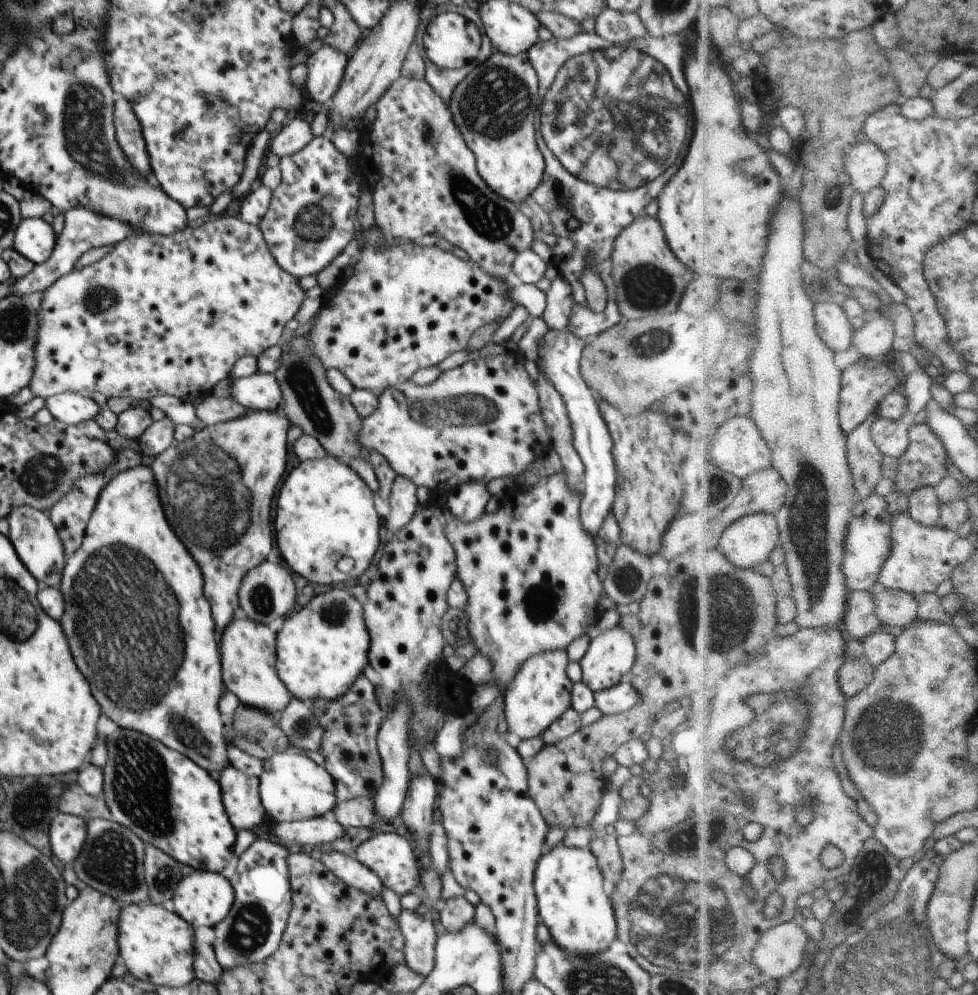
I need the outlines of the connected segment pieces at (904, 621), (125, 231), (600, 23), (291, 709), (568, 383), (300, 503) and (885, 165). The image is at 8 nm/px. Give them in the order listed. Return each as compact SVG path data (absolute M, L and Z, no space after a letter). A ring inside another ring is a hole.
M885 589L876 598L876 612L882 623L911 627L920 623L920 597L902 590Z
M76 206L70 208L64 214L64 226L62 232L57 235L57 241L50 254L50 258L46 262L36 264L26 276L22 278L12 279L10 282L10 294L12 296L26 296L34 294L34 292L43 292L49 286L52 286L60 276L72 272L76 267L75 262L88 250L92 248L100 248L102 246L113 246L130 238L130 236L138 235L136 226L122 222L118 218L110 218L104 214L98 214L86 206Z
M605 9L595 17L595 33L611 45L627 45L647 37L646 26L637 13Z
M290 698L290 704L281 711L279 728L289 739L289 745L294 745L306 752L320 753L320 740L322 740L322 726L318 724L307 702Z
M567 329L562 332L548 330L539 346L539 370L560 392L567 409L573 433L573 446L584 464L584 490L580 494L580 524L592 538L610 521L610 513L616 495L616 466L612 458L612 438L606 422L600 414L599 402L582 379L580 360L585 348L583 338L572 335Z
M324 456L319 460L308 460L307 462L300 462L299 466L296 466L284 480L280 492L278 492L278 500L276 500L276 516L274 516L274 532L276 532L276 544L280 548L280 554L284 559L284 562L300 576L310 580L310 582L328 582L328 584L347 584L350 580L357 580L372 564L374 560L374 554L380 546L380 526L382 526L382 518L378 516L376 508L374 505L374 492L370 490L370 486L366 485L366 482L360 478L352 468L346 463L342 463L338 458L334 456ZM342 558L352 558L354 559L354 568L350 573L340 574L337 566L338 561Z
M866 139L850 146L846 154L846 170L852 176L855 190L867 196L879 188L889 174L889 155L876 142Z

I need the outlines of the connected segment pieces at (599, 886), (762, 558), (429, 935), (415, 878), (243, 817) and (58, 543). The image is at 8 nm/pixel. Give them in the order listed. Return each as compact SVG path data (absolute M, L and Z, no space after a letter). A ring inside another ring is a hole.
M563 842L556 844L552 850L544 850L538 858L534 870L534 894L540 919L550 932L555 944L564 952L578 956L599 954L607 950L616 938L616 918L611 898L604 893L603 873L599 870L597 859L589 848L570 848Z
M760 512L745 518L740 518L730 526L722 536L719 548L729 556L730 560L741 568L756 568L764 564L766 560L771 561L774 550L778 549L781 542L781 527L779 526L777 515Z
M403 909L396 920L404 936L405 965L420 976L429 976L435 962L435 921Z
M379 832L373 838L362 842L356 850L356 860L370 868L381 879L382 885L396 892L398 897L409 894L420 884L418 858L412 848L412 843L396 833Z
M231 765L218 780L224 810L236 832L264 822L265 812L259 796L259 778L246 776Z
M16 506L10 510L7 520L9 524L8 538L30 575L34 576L40 585L60 586L67 556L62 548L62 540L58 538L58 530L52 524L48 513L32 508L32 506Z

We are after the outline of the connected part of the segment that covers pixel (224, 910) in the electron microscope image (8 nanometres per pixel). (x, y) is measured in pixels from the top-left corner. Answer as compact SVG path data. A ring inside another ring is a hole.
M194 870L190 876L184 876L173 895L174 913L192 927L217 926L232 909L234 892L231 883L223 875L211 871Z

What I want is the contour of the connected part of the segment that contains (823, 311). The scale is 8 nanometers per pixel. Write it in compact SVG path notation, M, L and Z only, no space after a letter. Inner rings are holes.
M817 304L818 334L835 352L846 352L855 345L856 331L840 304Z

